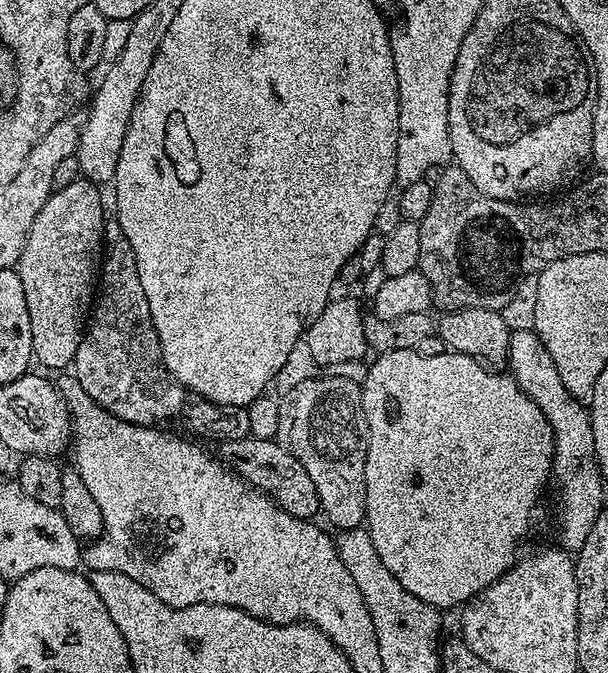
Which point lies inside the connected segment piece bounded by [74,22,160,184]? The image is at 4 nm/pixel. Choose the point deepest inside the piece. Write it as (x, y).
(100, 142)

